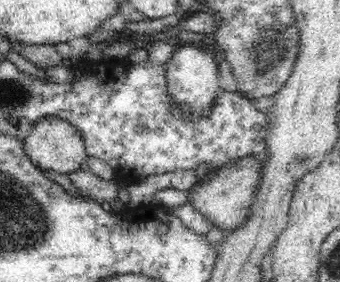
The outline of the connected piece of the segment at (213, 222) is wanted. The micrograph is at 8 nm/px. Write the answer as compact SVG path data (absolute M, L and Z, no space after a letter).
M246 157L230 161L216 171L209 173L188 191L188 202L206 217L210 227L232 230L242 225L248 211L254 204L262 179L263 163L256 157Z

